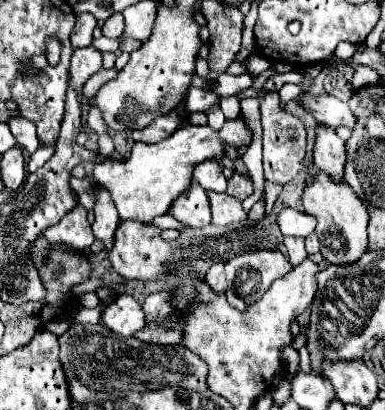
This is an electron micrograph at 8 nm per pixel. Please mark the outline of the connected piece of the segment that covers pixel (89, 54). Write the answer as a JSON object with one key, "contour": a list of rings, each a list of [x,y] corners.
{"contour":[[[87,46],[87,48],[73,52],[71,70],[69,70],[69,88],[73,88],[77,92],[77,98],[79,98],[79,104],[81,104],[82,127],[87,124],[89,113],[89,104],[83,98],[83,84],[99,70],[101,70],[101,54],[93,46]]]}

